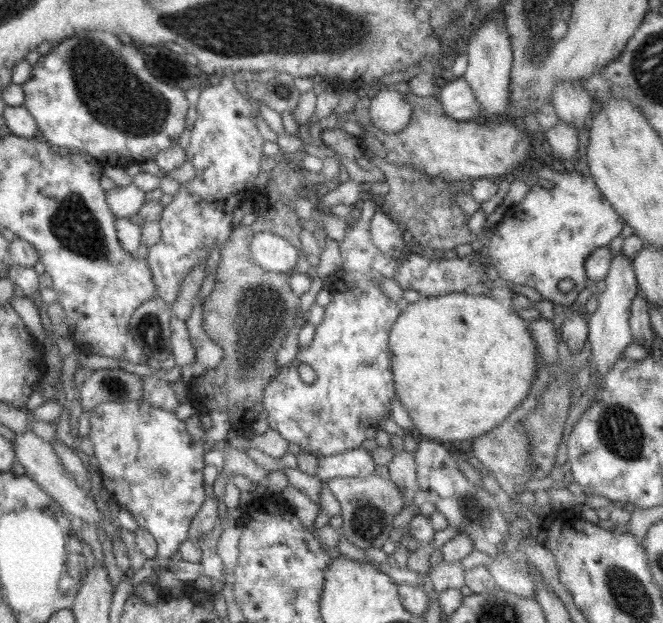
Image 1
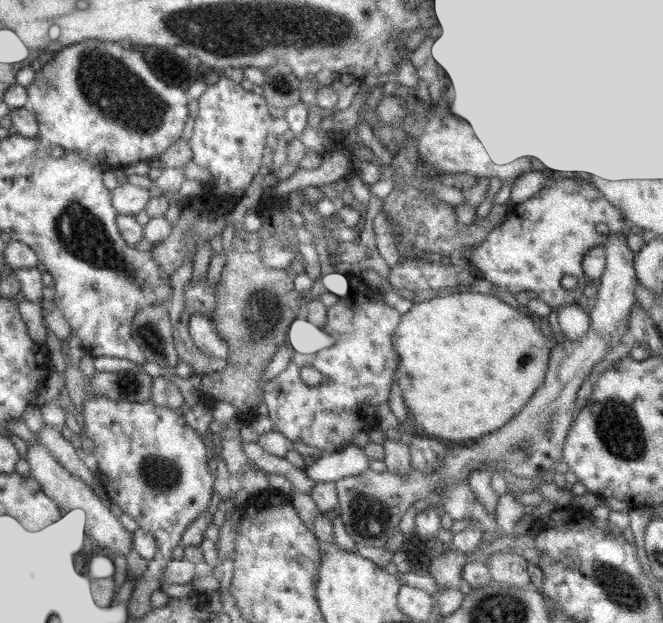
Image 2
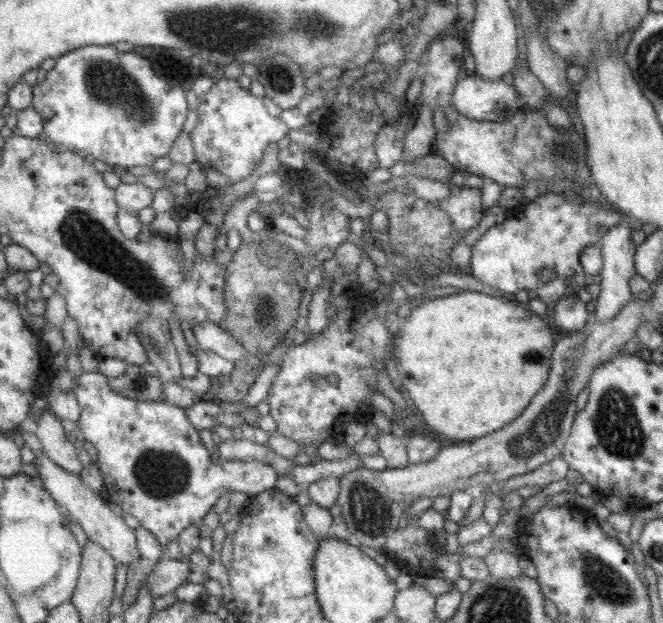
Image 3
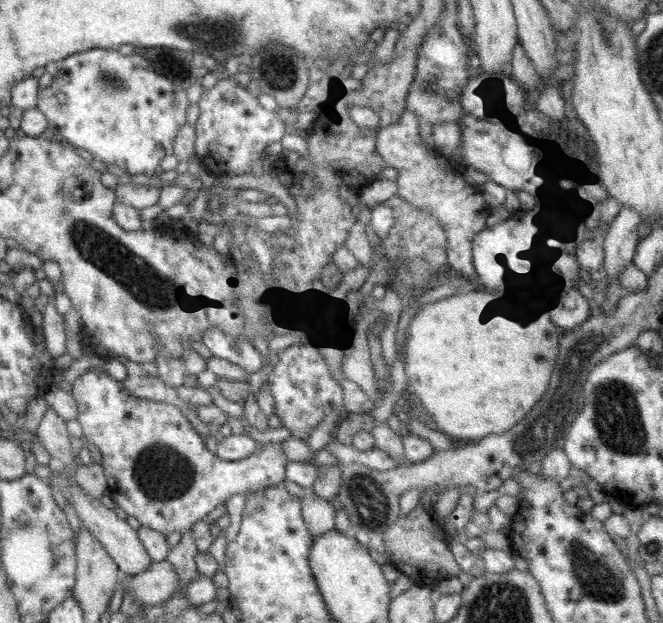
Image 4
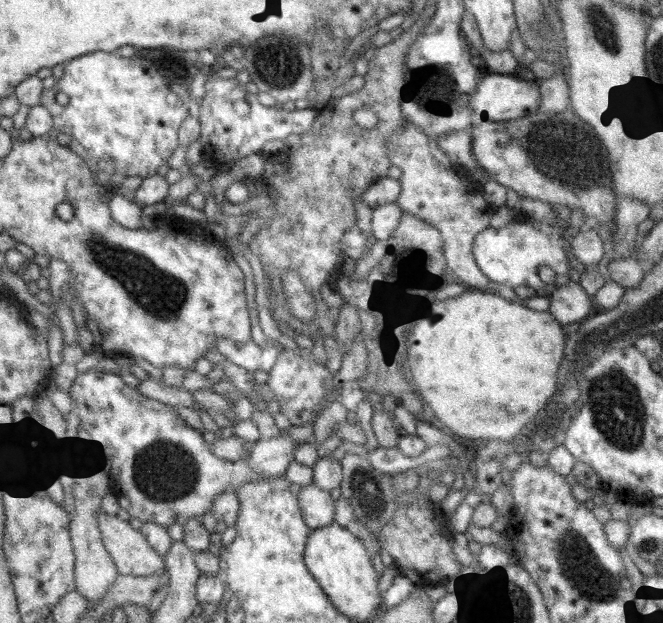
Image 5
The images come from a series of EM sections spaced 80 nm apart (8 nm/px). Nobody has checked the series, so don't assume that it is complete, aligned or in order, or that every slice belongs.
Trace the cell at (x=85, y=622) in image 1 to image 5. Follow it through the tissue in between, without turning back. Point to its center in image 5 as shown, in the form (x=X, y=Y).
(x=95, y=572)

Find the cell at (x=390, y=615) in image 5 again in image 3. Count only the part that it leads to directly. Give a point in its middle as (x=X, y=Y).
(x=415, y=608)

